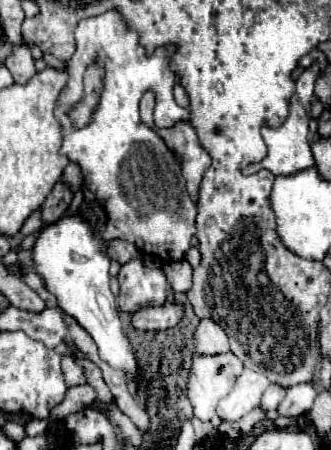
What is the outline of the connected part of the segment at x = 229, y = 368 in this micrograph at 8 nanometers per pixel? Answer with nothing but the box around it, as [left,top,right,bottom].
[188,354,242,422]

